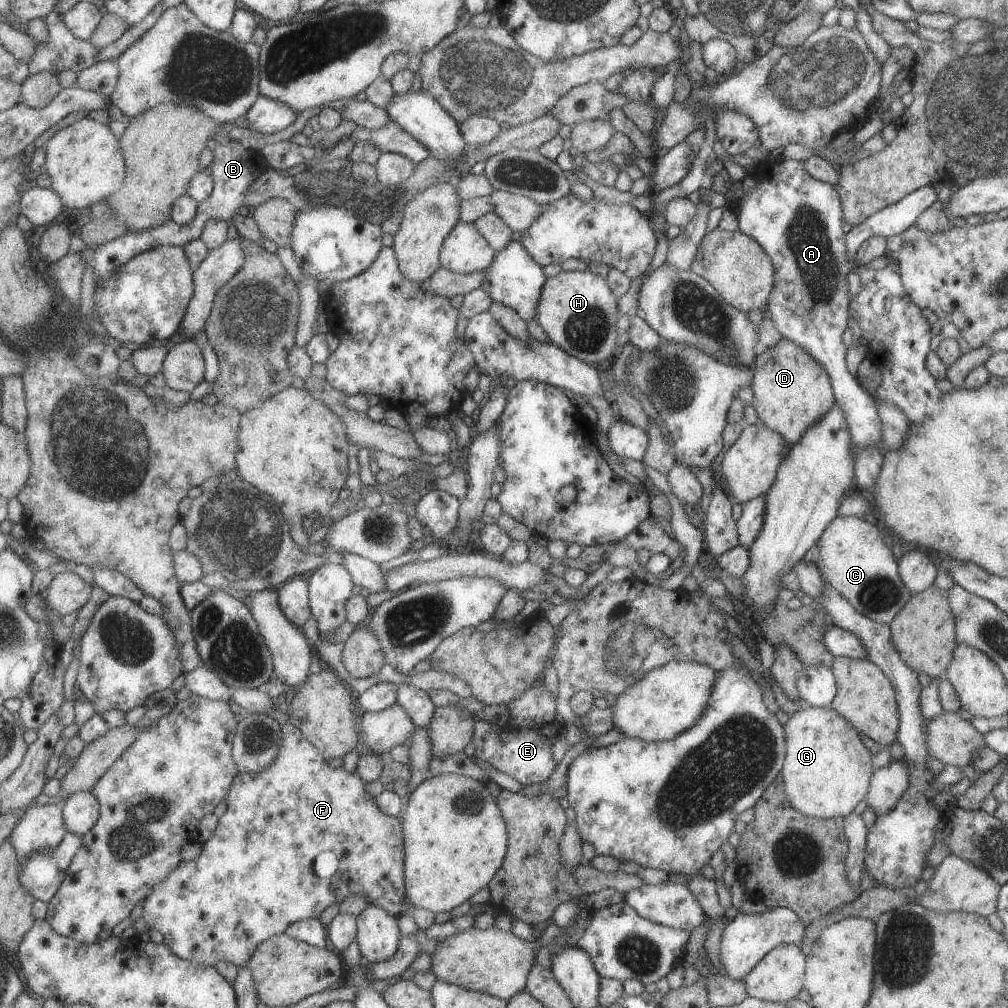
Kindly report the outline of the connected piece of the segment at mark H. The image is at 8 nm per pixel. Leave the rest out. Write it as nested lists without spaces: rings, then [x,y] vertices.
[[[588,270],[560,271],[546,278],[538,298],[534,319],[547,335],[549,342],[563,349],[569,356],[588,365],[598,366],[598,362],[617,354],[615,330],[617,300],[607,287],[605,280],[594,276]]]

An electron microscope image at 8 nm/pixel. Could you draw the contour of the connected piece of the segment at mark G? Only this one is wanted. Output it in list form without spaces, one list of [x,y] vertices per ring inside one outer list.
[[[797,708],[782,725],[786,753],[780,776],[789,804],[801,814],[818,819],[844,817],[865,800],[874,767],[871,753],[845,718],[830,709]]]

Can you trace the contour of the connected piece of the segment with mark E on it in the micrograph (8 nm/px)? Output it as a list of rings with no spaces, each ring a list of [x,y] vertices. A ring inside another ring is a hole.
[[[544,685],[530,686],[516,700],[504,705],[485,705],[478,713],[472,714],[472,729],[474,732],[472,734],[472,743],[475,747],[473,756],[479,758],[479,760],[485,760],[499,772],[504,772],[507,776],[511,776],[521,786],[545,782],[557,764],[550,751],[551,743],[557,739],[553,736],[555,734],[555,728],[553,728],[555,714],[557,714],[556,701],[547,692]]]

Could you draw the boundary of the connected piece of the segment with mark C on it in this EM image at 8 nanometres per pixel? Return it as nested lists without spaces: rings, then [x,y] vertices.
[[[837,515],[827,523],[816,542],[816,547],[818,557],[815,564],[824,582],[831,585],[859,614],[872,621],[889,624],[909,600],[911,594],[900,579],[898,563],[891,555],[891,550],[885,546],[874,520],[853,515]]]

